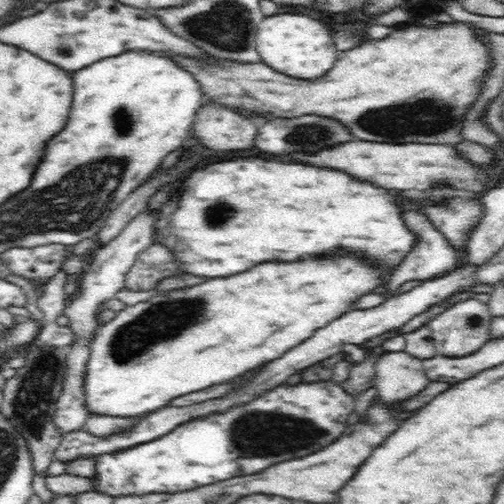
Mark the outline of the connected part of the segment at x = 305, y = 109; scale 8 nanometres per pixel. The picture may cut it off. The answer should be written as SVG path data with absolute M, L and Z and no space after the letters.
M446 24L442 28L410 28L406 32L394 32L386 40L371 40L364 45L344 50L334 62L334 70L326 78L314 78L314 82L290 78L276 70L270 70L264 62L237 62L218 59L207 54L202 59L176 57L172 52L158 53L167 56L182 68L188 69L197 79L200 91L207 102L222 105L248 116L274 116L274 118L300 118L302 114L326 114L326 118L338 118L354 130L356 138L374 142L405 142L458 144L464 140L459 128L467 106L478 96L479 82L486 70L486 48L482 42L474 42L472 28L466 24Z

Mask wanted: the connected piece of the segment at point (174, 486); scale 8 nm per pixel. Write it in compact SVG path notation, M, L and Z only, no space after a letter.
M332 380L320 384L298 384L292 388L278 386L276 390L266 391L266 394L260 398L230 407L227 411L190 420L153 441L131 446L120 452L102 454L94 461L94 474L87 479L91 480L92 492L116 497L177 493L212 485L232 476L256 474L276 462L300 458L324 448L326 444L333 443L344 432L346 428L344 422L352 412L352 408L354 408L354 396L346 394L343 388Z

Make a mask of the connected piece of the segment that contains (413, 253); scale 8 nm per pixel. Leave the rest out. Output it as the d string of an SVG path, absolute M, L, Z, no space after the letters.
M398 198L396 200L396 206L400 208L400 218L406 226L408 232L412 232L416 236L416 242L412 246L410 252L406 252L406 256L402 258L402 264L398 264L396 272L392 272L392 278L388 280L388 284L385 284L385 291L383 293L370 293L358 298L356 302L356 308L374 308L382 304L389 297L397 295L400 292L400 288L407 280L420 279L426 280L428 278L434 278L435 276L444 274L448 270L454 269L454 266L458 264L458 250L454 248L454 245L450 244L450 240L428 220L428 216L422 212L422 206L418 200L410 200L410 198Z

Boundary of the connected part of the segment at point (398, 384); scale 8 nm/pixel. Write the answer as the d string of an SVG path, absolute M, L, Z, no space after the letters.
M406 351L380 353L374 363L374 372L374 388L386 404L410 400L429 384L423 361Z

